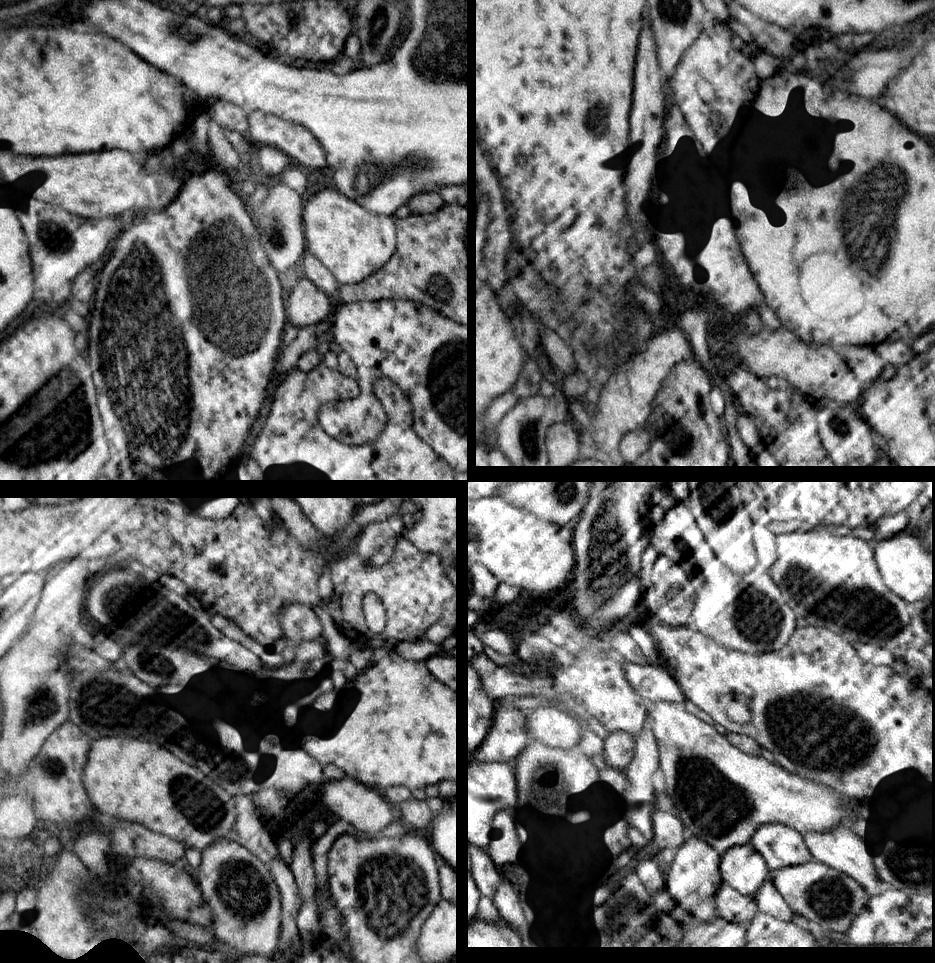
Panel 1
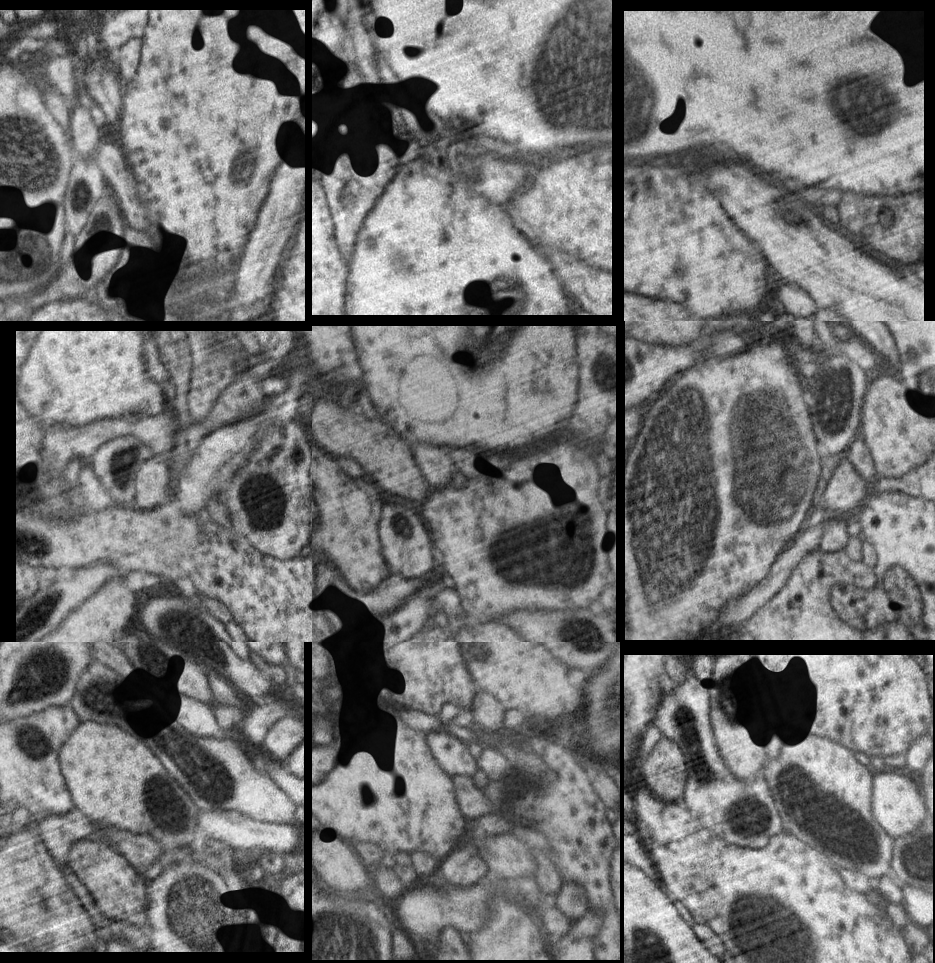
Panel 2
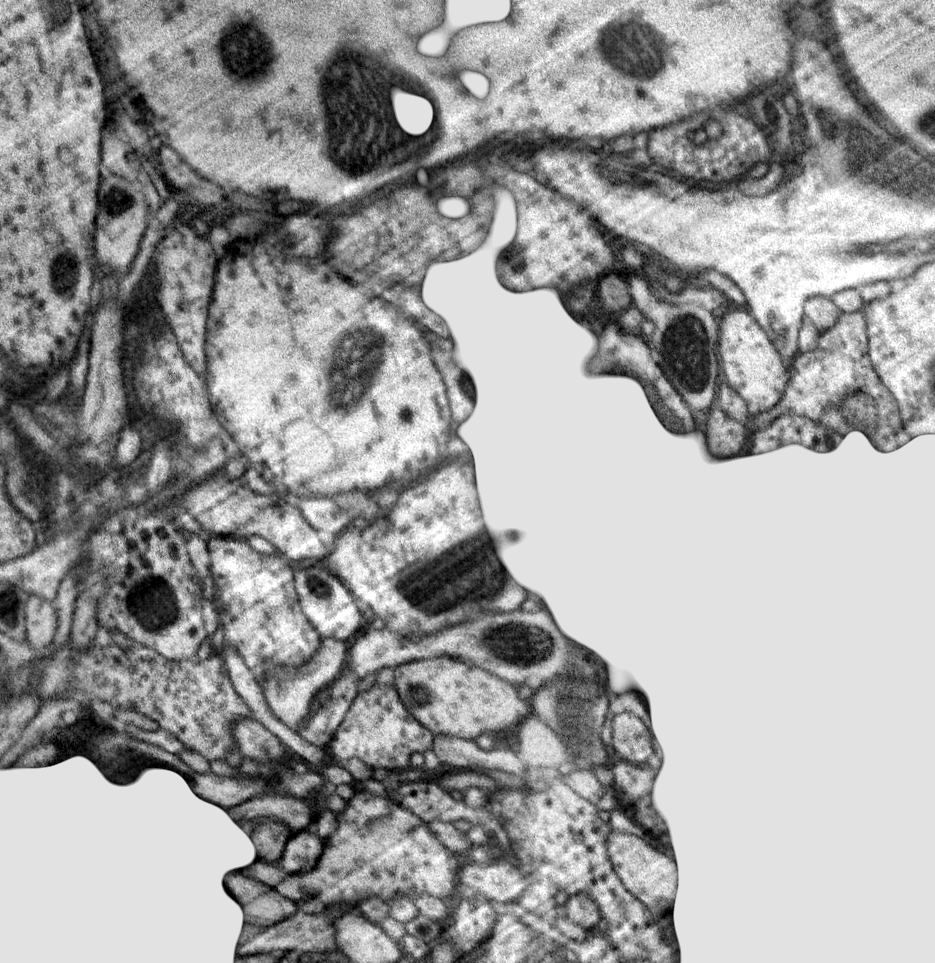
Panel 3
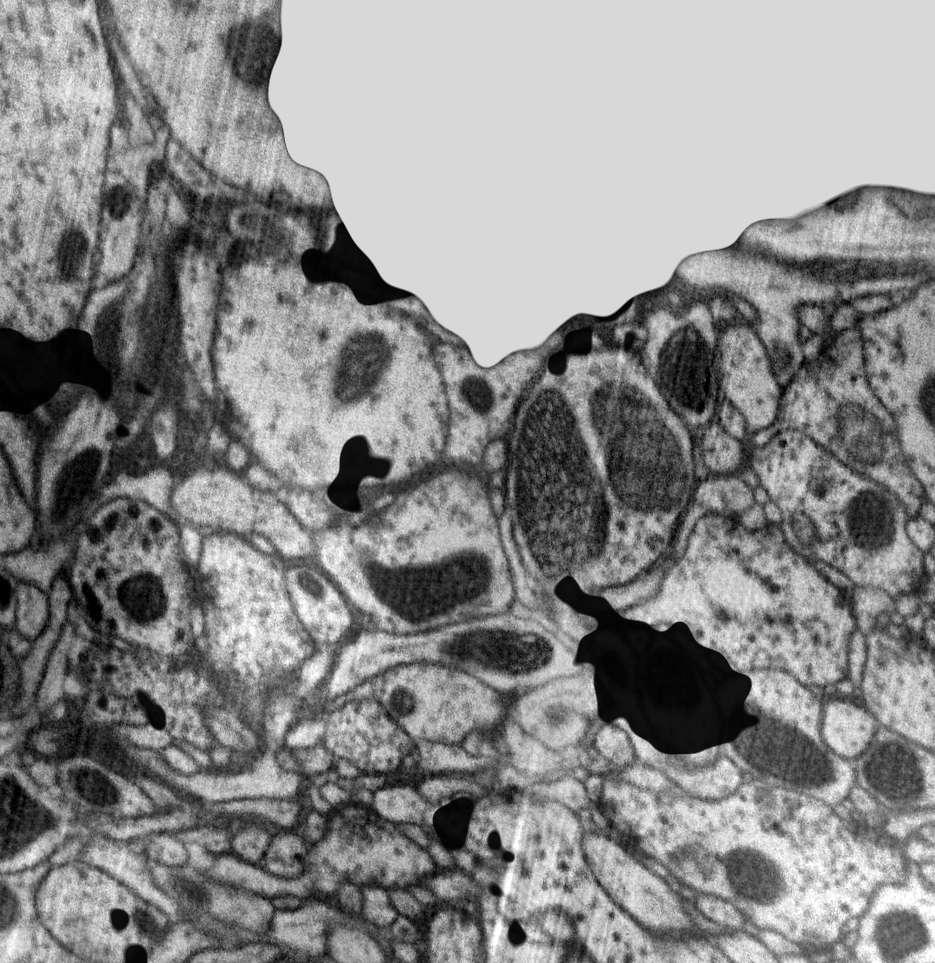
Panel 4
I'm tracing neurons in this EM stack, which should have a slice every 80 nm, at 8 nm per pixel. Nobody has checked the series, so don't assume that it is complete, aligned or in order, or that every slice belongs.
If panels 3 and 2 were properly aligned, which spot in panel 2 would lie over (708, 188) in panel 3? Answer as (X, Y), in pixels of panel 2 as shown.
(888, 262)

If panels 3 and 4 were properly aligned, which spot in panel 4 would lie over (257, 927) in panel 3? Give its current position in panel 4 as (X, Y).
(238, 925)

